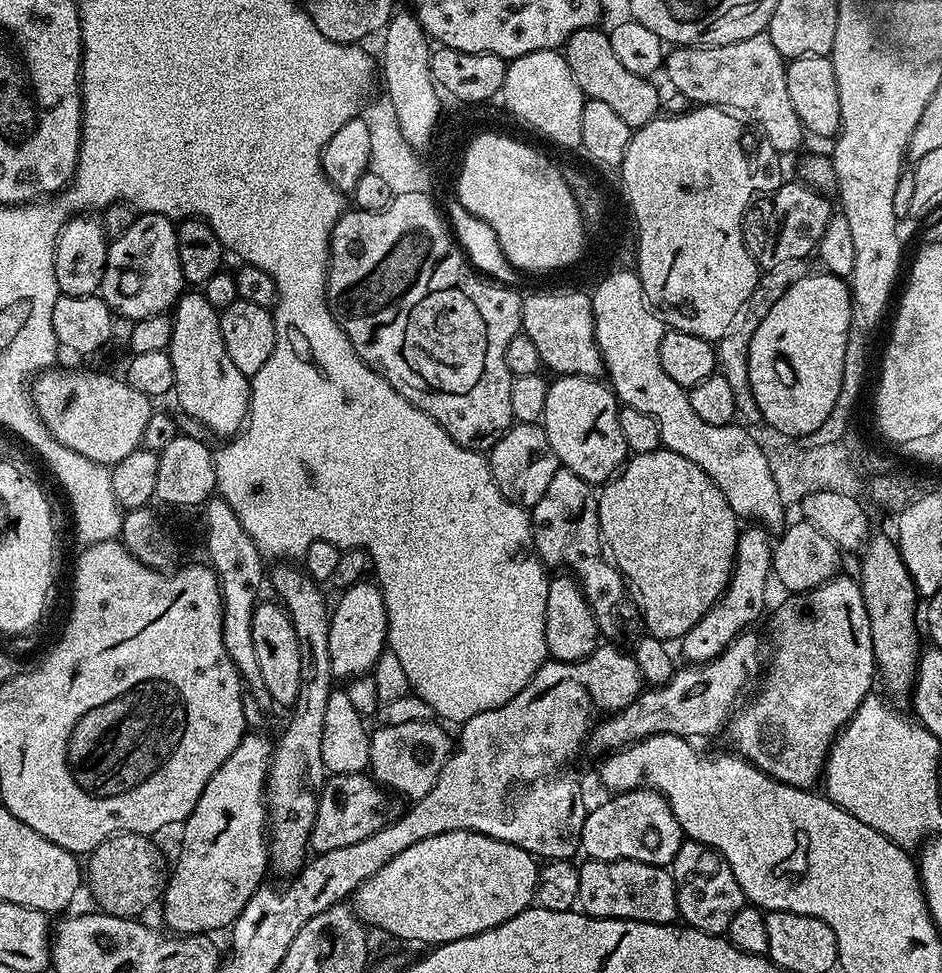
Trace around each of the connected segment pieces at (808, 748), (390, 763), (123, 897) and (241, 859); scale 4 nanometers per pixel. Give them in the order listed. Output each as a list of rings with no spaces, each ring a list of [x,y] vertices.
[[[829,582],[820,585],[819,588],[813,588],[811,592],[803,594],[792,594],[787,597],[788,601],[777,610],[772,616],[772,665],[768,668],[768,677],[764,680],[764,685],[760,688],[760,693],[756,696],[756,708],[760,711],[760,724],[756,720],[751,720],[748,716],[740,716],[731,721],[732,726],[732,744],[733,749],[739,750],[742,756],[753,767],[760,769],[765,775],[772,777],[779,784],[789,784],[794,788],[808,788],[812,786],[816,778],[821,777],[822,767],[826,762],[826,755],[829,747],[836,735],[844,725],[851,720],[856,707],[859,706],[862,699],[860,692],[860,668],[856,665],[856,636],[852,633],[852,623],[854,617],[852,614],[852,603],[854,596],[848,593],[848,588],[844,584]]]
[[[419,720],[399,726],[377,727],[369,737],[369,771],[373,779],[385,789],[390,789],[417,800],[425,796],[436,782],[436,776],[451,755],[452,744],[445,732],[433,721]]]
[[[121,832],[103,840],[86,860],[86,888],[96,899],[95,906],[110,916],[140,918],[152,903],[161,899],[158,886],[166,873],[166,857],[157,850],[147,835]]]
[[[245,735],[240,745],[222,762],[222,766],[206,782],[206,790],[198,798],[194,810],[183,822],[184,837],[180,855],[175,857],[171,871],[175,875],[170,892],[162,896],[164,920],[176,934],[212,934],[215,928],[227,929],[238,918],[242,906],[261,887],[269,849],[260,849],[266,842],[265,775],[270,757],[270,740],[264,736]]]

